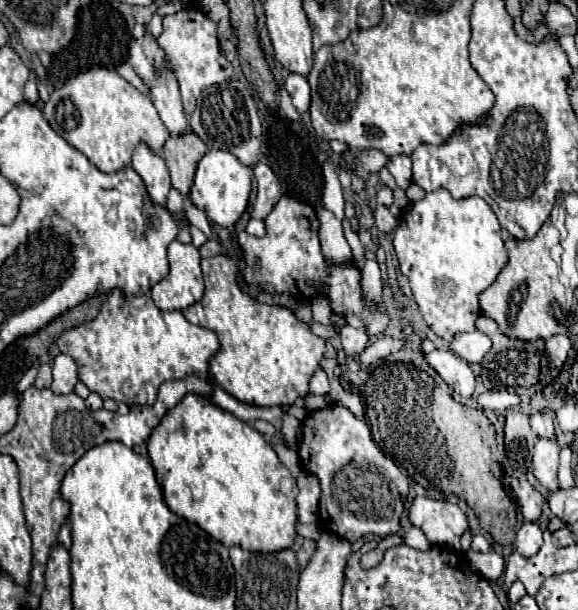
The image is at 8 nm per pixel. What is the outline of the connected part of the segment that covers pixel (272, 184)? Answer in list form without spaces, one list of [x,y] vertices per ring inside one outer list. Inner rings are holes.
[[[257,164],[253,172],[257,178],[257,198],[255,198],[255,204],[251,210],[251,218],[263,220],[285,192],[283,192],[277,176],[273,174],[273,170],[267,164]]]

